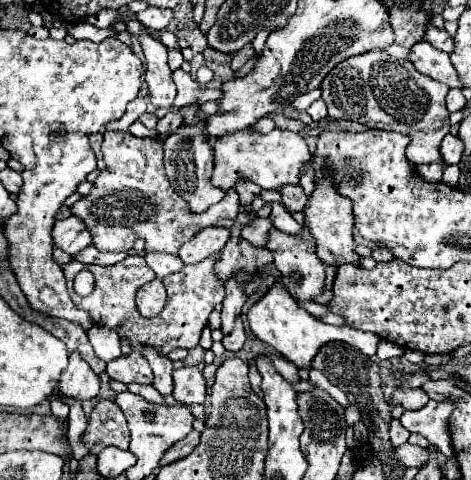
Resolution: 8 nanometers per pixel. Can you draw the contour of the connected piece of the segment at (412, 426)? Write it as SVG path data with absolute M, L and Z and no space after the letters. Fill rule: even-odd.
M429 400L421 410L417 412L403 412L401 414L401 424L405 430L409 432L417 432L421 436L425 436L445 458L451 458L453 456L453 448L451 448L451 442L449 442L449 408L453 410L453 406L449 406L449 402L435 402L435 400Z

